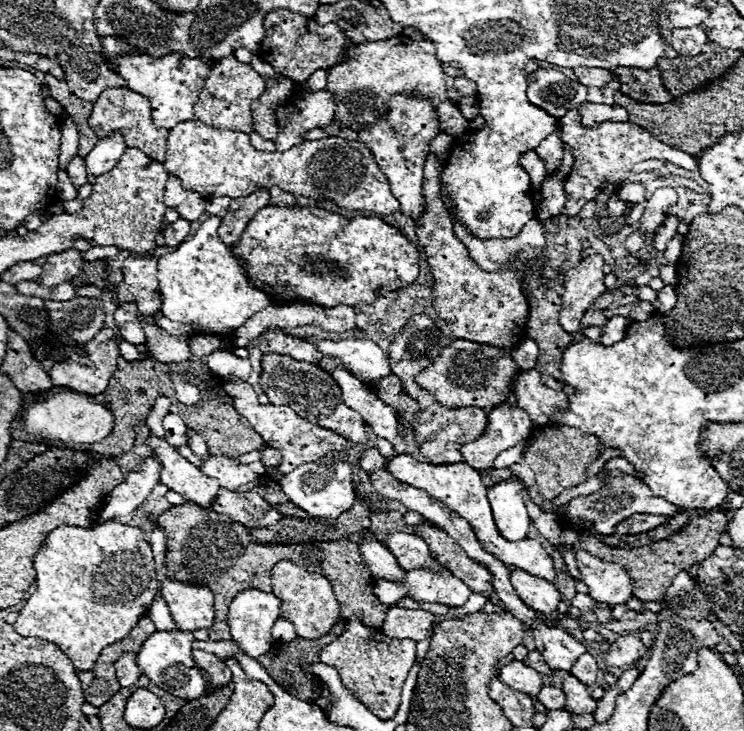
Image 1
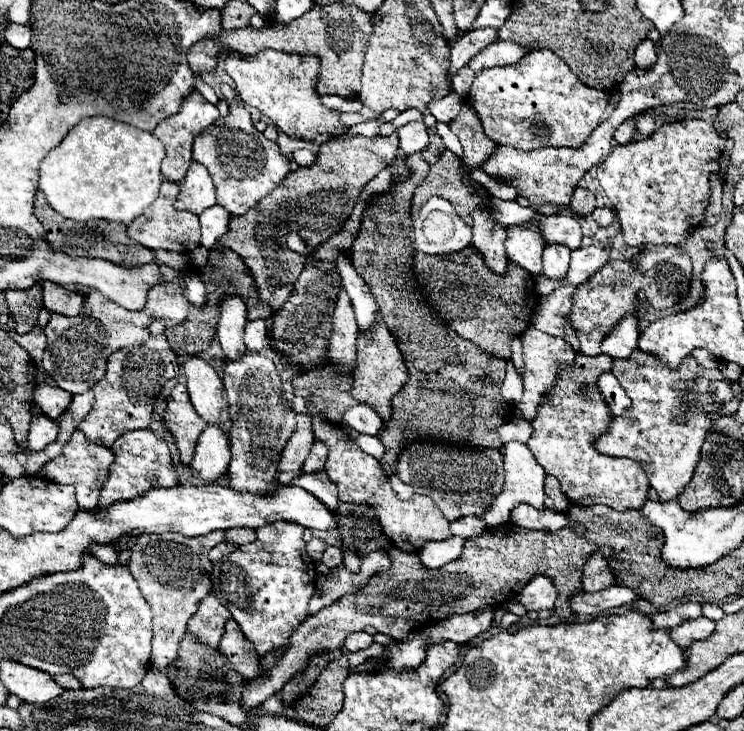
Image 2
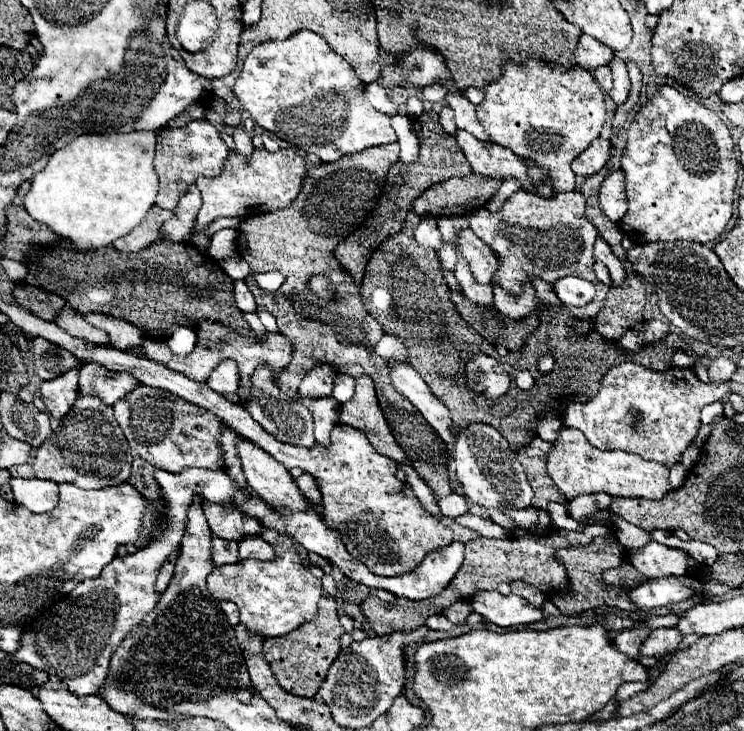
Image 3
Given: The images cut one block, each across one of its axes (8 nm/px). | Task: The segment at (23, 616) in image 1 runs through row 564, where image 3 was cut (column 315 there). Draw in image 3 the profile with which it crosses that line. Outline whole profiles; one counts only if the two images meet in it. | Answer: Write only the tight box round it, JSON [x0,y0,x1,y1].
[234,30,396,162]

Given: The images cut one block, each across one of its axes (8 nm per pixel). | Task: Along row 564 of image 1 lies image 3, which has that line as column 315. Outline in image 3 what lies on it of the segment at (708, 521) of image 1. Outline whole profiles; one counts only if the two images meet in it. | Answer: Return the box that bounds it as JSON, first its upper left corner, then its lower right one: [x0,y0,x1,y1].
[264,594,344,698]

